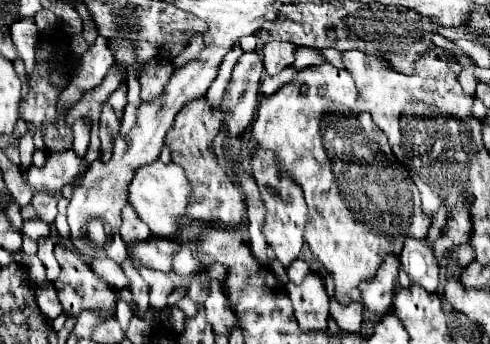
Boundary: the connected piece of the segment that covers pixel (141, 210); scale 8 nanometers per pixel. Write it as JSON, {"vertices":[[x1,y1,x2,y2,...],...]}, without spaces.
{"vertices":[[154,160,152,164,134,170,134,178,128,184,128,202,138,218,148,224,154,238,170,238,178,234,176,226,180,214,188,208,188,192,192,192,192,186,188,184,188,178,180,166,174,162,164,164,160,160]]}

